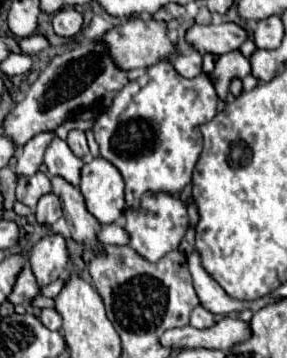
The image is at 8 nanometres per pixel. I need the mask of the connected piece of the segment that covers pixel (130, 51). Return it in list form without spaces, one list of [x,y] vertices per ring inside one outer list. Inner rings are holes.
[[[131,17],[123,25],[113,27],[101,39],[107,43],[109,55],[125,71],[131,71],[131,69],[137,69],[137,67],[151,67],[151,65],[159,63],[161,59],[169,57],[175,51],[175,43],[167,37],[167,23],[165,21],[155,21],[155,19],[145,23],[139,17]]]

